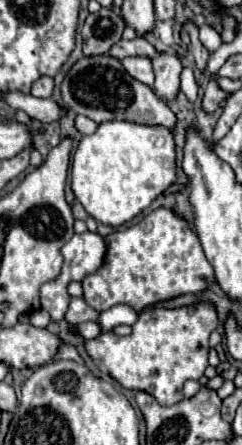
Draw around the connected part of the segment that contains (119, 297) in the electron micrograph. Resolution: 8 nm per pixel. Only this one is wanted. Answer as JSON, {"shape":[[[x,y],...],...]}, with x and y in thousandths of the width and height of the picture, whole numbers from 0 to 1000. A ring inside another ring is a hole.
{"shape":[[[649,467],[649,472],[616,476],[607,485],[591,485],[566,503],[459,521],[450,530],[434,530],[434,544],[442,544],[442,566],[434,566],[417,602],[384,616],[360,616],[335,634],[351,679],[401,701],[450,697],[475,683],[525,683],[525,688],[558,692],[566,701],[583,701],[607,688],[731,670],[748,661],[831,661],[864,647],[872,634],[888,634],[880,598],[855,593],[839,557],[806,530],[806,521],[781,512],[781,499],[764,490],[740,490],[698,467]]]}

